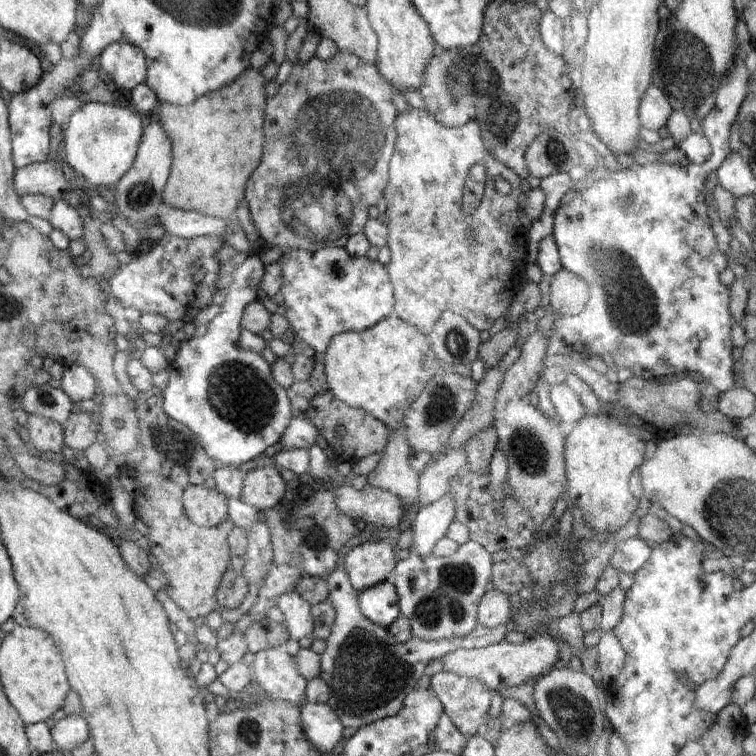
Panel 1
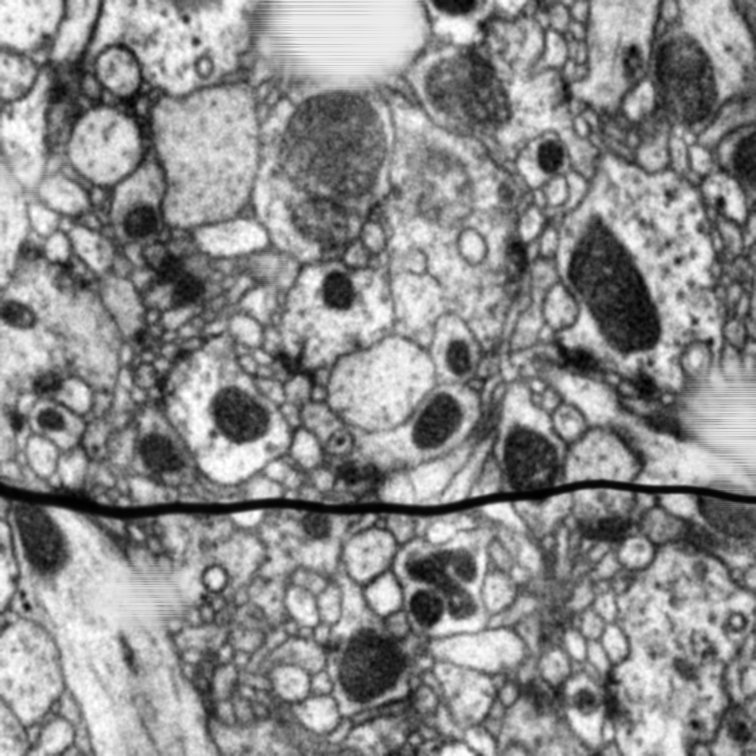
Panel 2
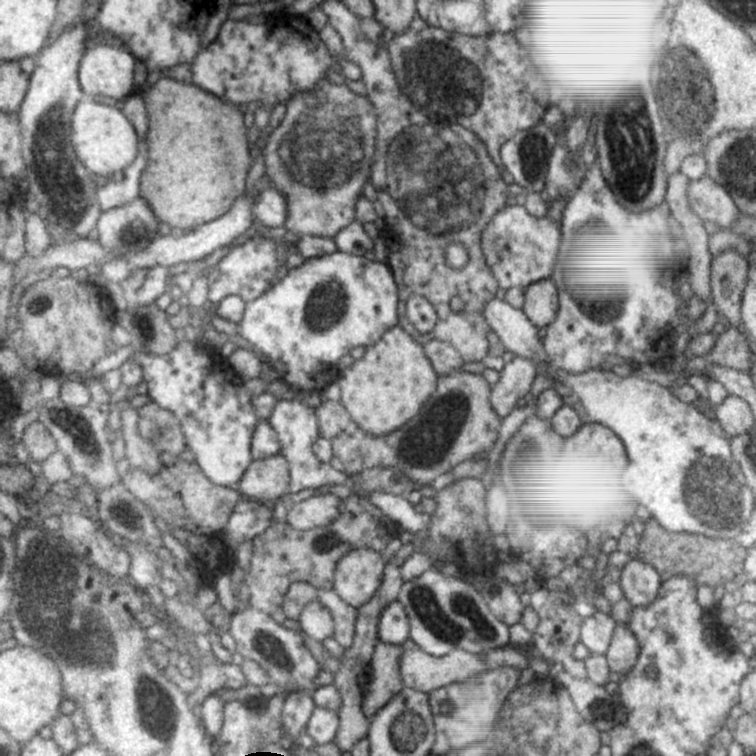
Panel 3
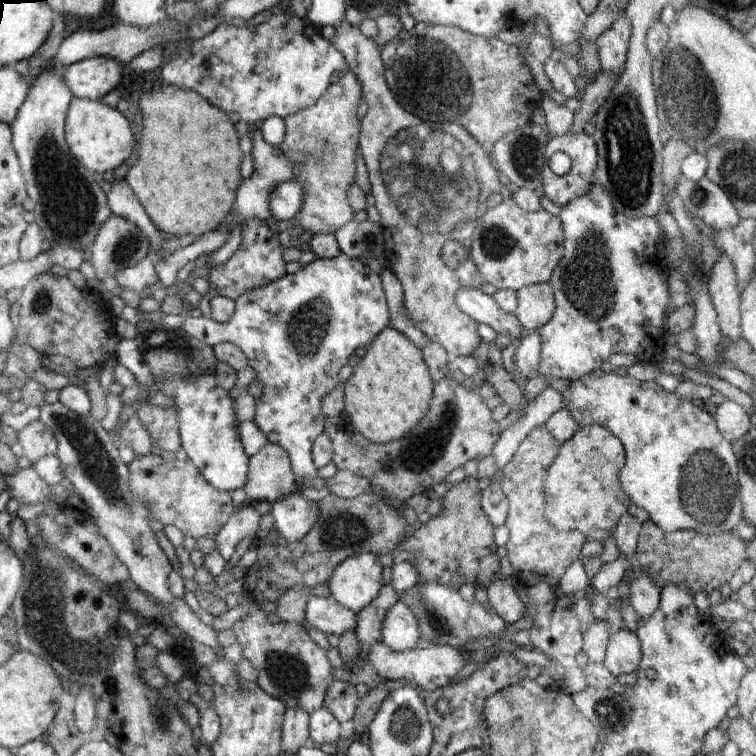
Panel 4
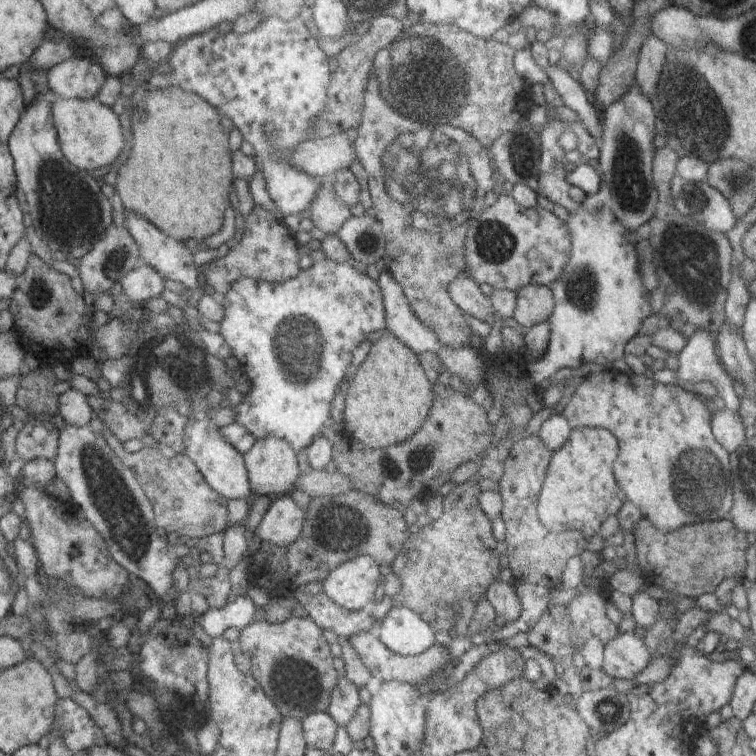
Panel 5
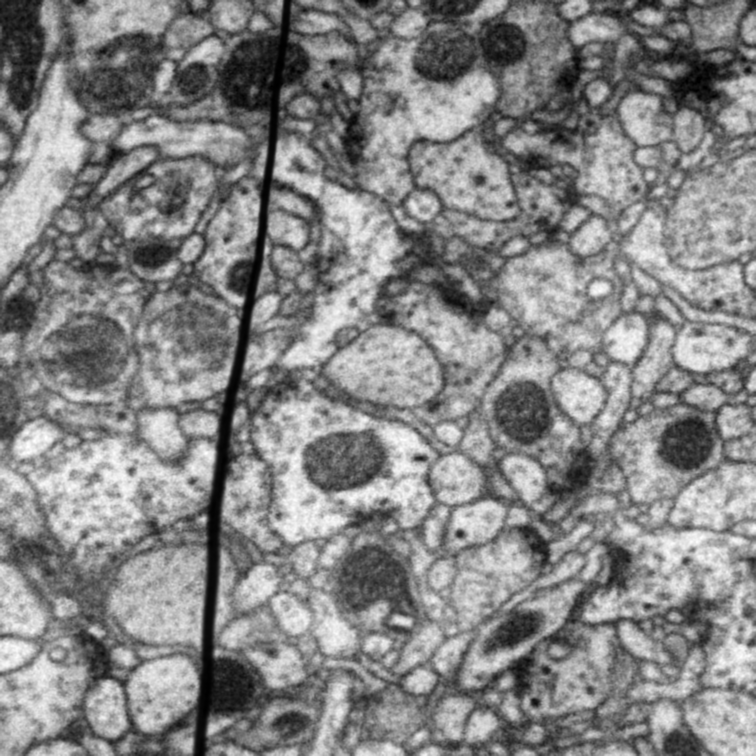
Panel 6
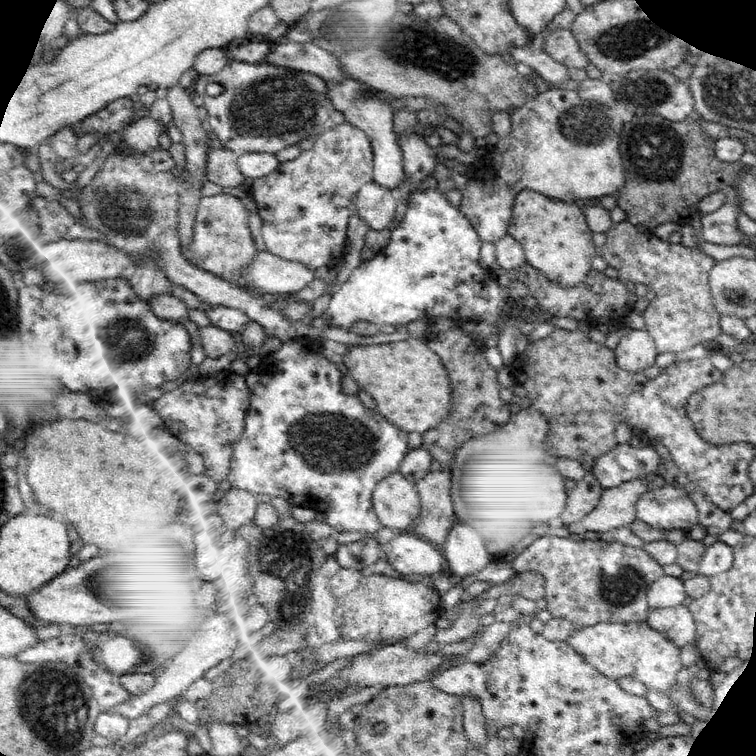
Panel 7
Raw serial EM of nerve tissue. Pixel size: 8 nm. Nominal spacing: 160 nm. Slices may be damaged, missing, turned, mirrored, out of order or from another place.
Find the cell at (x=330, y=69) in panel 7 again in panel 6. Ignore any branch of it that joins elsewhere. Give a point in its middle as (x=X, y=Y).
(x=122, y=169)

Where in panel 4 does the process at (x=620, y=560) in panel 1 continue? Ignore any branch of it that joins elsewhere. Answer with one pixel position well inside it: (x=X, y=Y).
(x=645, y=595)

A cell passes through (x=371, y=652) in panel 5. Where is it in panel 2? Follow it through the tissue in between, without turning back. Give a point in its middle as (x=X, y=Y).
(x=499, y=652)

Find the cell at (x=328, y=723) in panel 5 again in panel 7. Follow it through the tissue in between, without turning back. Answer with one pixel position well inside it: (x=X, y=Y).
(x=668, y=590)

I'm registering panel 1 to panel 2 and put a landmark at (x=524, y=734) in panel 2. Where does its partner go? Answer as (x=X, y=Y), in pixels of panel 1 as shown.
(x=523, y=745)

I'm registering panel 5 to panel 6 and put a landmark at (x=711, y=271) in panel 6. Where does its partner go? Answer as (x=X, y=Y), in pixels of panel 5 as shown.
(x=467, y=720)

